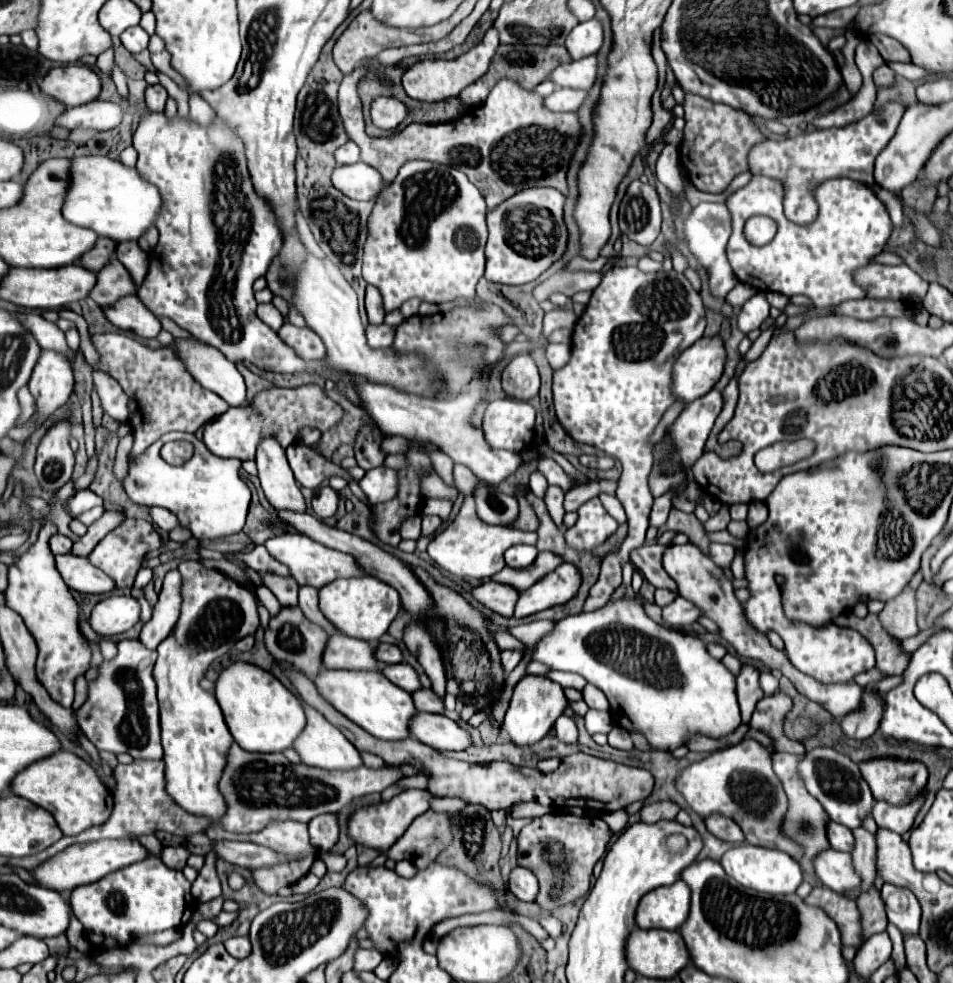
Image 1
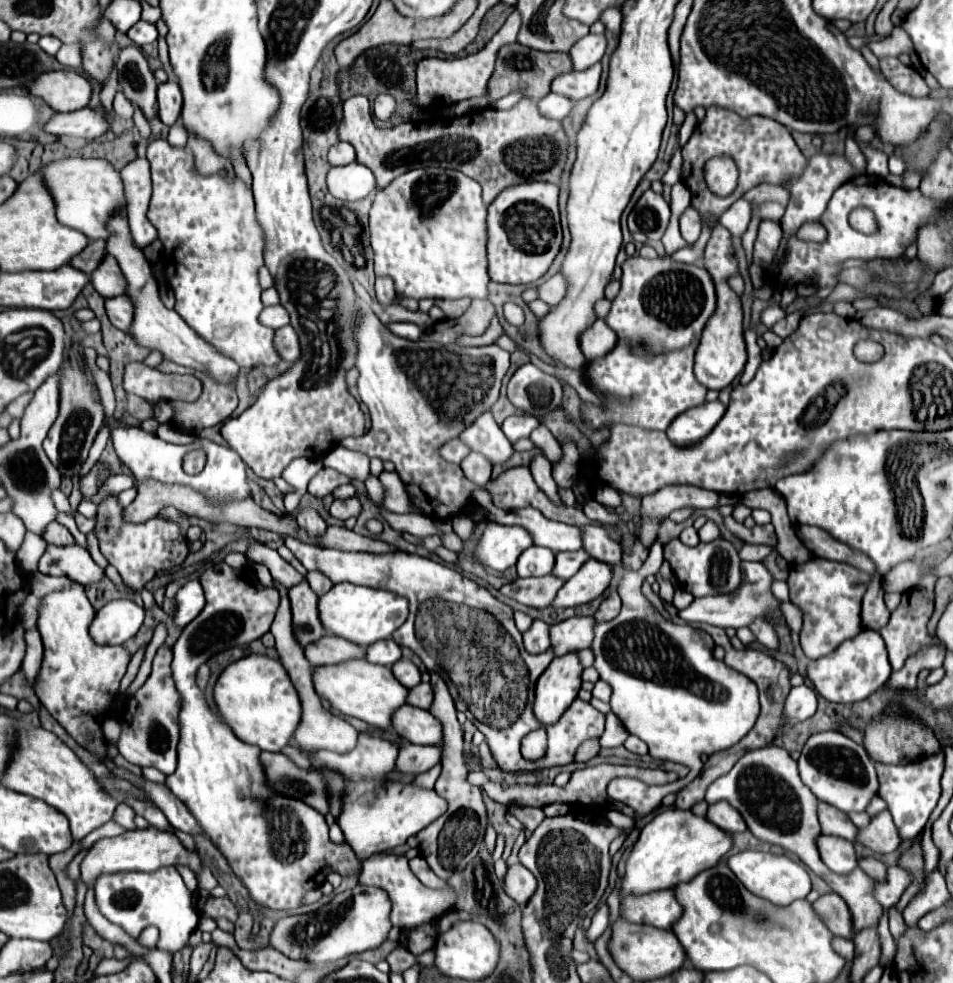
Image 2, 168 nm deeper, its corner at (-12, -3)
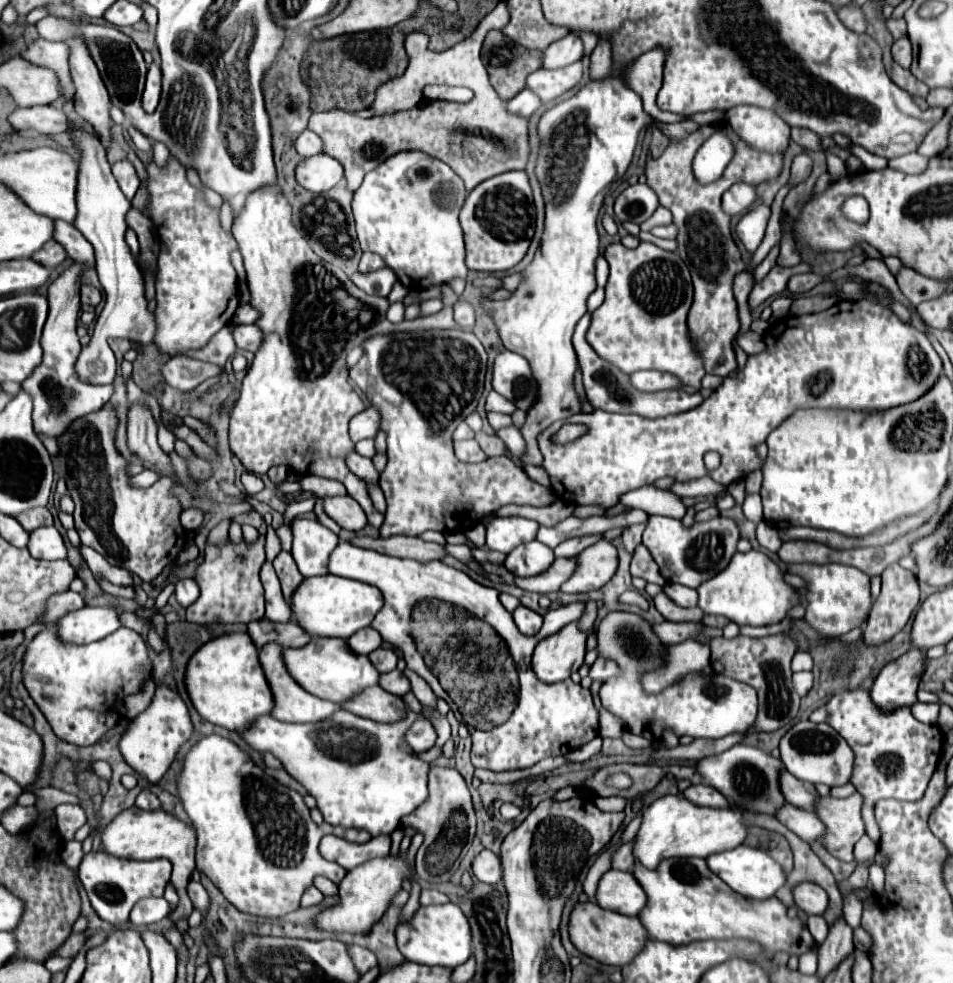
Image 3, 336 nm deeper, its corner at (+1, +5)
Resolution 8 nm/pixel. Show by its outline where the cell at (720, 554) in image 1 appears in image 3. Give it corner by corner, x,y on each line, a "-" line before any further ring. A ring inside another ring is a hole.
747,551
735,553
727,569
723,569
717,577
705,581
697,589
699,603
703,613
707,615
723,615
737,625
773,625
781,623
787,615
787,609
799,603
795,589
783,583
783,573
779,567
763,553
763,551

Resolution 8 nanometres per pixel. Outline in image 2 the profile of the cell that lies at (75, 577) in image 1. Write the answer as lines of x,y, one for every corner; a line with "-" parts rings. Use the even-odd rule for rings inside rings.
48,545
38,571
44,575
66,575
80,585
90,585
104,577
104,571
80,545

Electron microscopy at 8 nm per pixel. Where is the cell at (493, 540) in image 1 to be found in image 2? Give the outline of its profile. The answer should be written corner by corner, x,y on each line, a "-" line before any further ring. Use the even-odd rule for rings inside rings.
488,521
476,549
476,561
484,567
506,571
508,567
516,565
520,553
528,547
532,547
532,535
524,527

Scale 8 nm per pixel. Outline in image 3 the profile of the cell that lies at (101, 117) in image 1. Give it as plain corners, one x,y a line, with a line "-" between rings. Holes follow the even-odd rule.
41,105
41,107
29,107
29,109
15,109
15,113
9,115
9,123
17,129
35,129
45,135
65,133
69,129
67,115
53,107
53,105

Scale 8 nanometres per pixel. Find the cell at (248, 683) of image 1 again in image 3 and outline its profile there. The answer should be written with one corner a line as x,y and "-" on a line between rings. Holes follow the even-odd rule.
247,633
221,635
205,643
189,661
185,673
189,697
203,719
229,731
247,731
257,717
269,715
275,701
259,663
259,649

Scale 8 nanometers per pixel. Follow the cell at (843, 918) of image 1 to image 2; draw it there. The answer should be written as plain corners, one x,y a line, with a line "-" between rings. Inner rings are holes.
826,893
812,903
814,913
824,921
824,925
838,937
852,939
852,921
846,903
836,893

